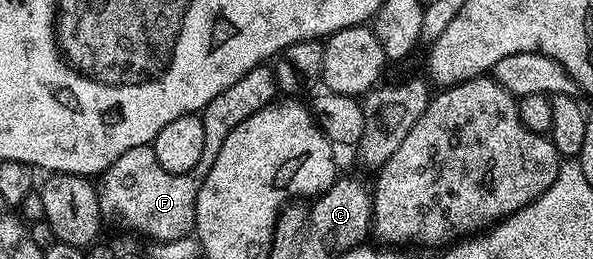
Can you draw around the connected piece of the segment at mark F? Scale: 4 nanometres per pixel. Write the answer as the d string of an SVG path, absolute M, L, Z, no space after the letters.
M267 64L257 65L253 70L249 70L249 74L245 74L245 78L237 78L237 82L233 82L233 86L229 86L229 90L217 94L217 98L213 98L213 102L209 102L203 107L201 115L205 126L205 154L201 154L201 162L197 162L197 166L193 166L191 172L169 174L169 170L163 169L161 162L157 162L157 154L152 150L150 144L133 146L133 150L125 150L125 154L121 154L121 158L117 158L117 162L113 162L113 166L109 166L106 172L102 173L103 185L100 183L97 188L99 209L103 212L104 217L111 219L112 216L113 219L120 220L121 223L128 224L129 227L151 236L147 238L152 241L180 240L183 236L192 235L195 230L199 184L202 183L205 174L209 174L209 170L217 158L217 150L221 150L221 142L225 142L225 138L229 138L229 130L233 130L233 126L241 126L241 122L245 122L245 118L249 118L249 114L257 114L257 110L272 103L276 96L275 70L274 67Z

